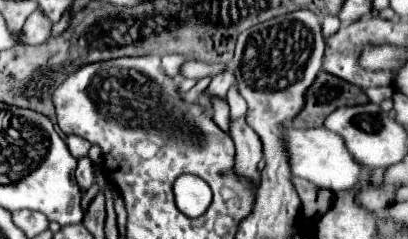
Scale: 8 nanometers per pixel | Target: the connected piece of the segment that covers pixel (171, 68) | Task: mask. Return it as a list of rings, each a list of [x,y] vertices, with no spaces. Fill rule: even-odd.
[[[168,54],[168,56],[162,56],[162,70],[170,76],[178,76],[178,70],[180,66],[186,62],[188,58],[186,56],[180,56],[180,54]]]

